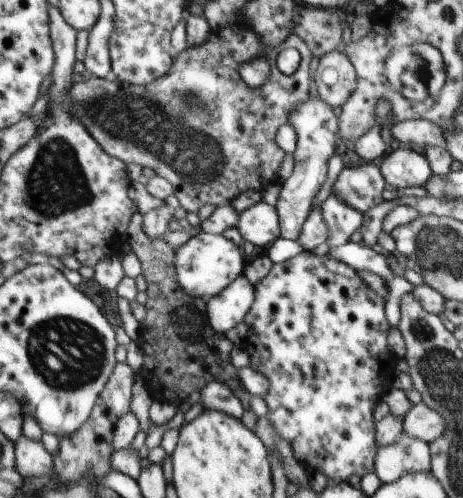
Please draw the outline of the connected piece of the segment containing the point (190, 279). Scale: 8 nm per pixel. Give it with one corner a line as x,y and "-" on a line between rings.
204,231
196,234
175,250
174,266
180,288
194,298
211,299
228,288
245,269
244,253
232,240
223,234
216,235

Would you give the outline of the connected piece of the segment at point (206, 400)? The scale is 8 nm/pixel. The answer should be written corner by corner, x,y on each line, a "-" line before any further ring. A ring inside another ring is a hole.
209,382
200,392
201,404
204,410
216,410
216,412
223,412
234,418
240,420
244,409
239,398
236,398
232,391
220,382

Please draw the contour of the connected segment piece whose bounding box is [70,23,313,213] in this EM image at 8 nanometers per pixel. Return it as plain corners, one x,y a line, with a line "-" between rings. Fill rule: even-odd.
232,24
226,28
219,29
216,32
210,32
206,42
200,44
200,46
188,47
185,52
180,52
174,60
172,60
172,66
168,70
166,76
162,76
150,84
144,85
132,85
120,83
119,81
112,82
107,79
100,77
91,77
86,80
86,82
75,82
70,90
70,108
72,108
72,114
80,120
80,124
88,130
88,134
98,142
98,144
104,149
104,152
107,152
110,156
125,162
129,167
139,166
152,168
154,172
162,177
166,178
174,188
173,194
178,198
179,203
182,208
189,212
198,212
202,206
206,204
213,205
215,207
220,207
226,204
232,204
234,200
241,192
247,190
263,191
269,184
279,183
278,169
286,156
286,153
280,146
276,144
275,136
278,132
278,128
282,124
286,124
288,121
288,116
298,104
306,102
309,98
310,92
310,62
312,62
313,54
310,52
308,45
296,34
290,34
282,44
270,48
266,44
262,44
262,40
250,30
250,27
246,24
-
282,48
295,48
300,53
301,66
296,72
293,72
291,75
282,74
276,66
276,58
280,54
-
264,56
270,64
270,78
264,86
260,88
250,88
246,85
244,80
240,78
238,74
238,68
240,64
248,62
248,60
256,60

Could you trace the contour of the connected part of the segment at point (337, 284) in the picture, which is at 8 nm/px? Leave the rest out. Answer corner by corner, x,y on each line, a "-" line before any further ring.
300,250
300,252
281,263
273,263
270,272
255,286
255,299
243,320
248,326
246,342
254,346
250,350
250,368
258,374
262,374
268,382
270,388
264,394
263,399
268,405
266,418
271,420
276,435
286,440
292,447
293,455
296,460
304,466
310,466
316,472
322,472
328,476
330,482
349,482
350,477
363,477
365,474
375,472
375,456
377,451
375,439
375,421
373,417
374,407
382,401
382,398
388,394
391,388
393,377
398,372
397,364
400,358
393,353
388,346
388,330
390,325
385,315
385,300
378,295
350,266
346,266
340,260
334,260
330,254
316,256
311,252

